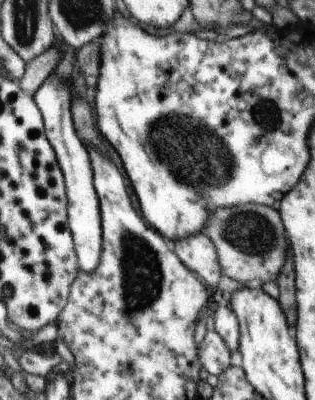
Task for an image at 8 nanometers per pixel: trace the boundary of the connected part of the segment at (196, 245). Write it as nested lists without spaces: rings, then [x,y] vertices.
[[[205,232],[185,240],[173,243],[176,253],[183,264],[196,272],[209,286],[218,286],[222,274],[222,262],[218,255],[218,246]]]

